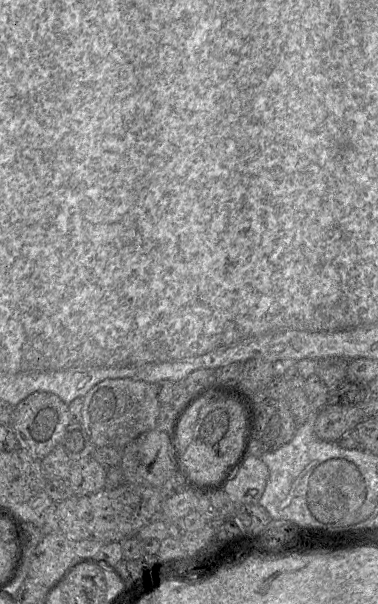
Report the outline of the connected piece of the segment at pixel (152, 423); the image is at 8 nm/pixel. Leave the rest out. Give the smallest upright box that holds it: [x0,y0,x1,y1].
[81,378,161,448]

